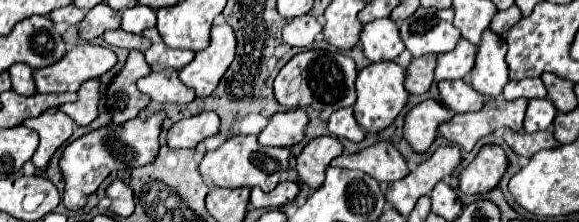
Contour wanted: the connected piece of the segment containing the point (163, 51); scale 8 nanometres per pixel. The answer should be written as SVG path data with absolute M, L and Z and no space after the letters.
M148 28L142 34L152 40L152 46L144 52L146 54L146 62L150 64L152 70L164 70L164 68L180 70L194 58L192 50L172 50L172 48L168 48L162 42L162 38L160 38L156 28Z

